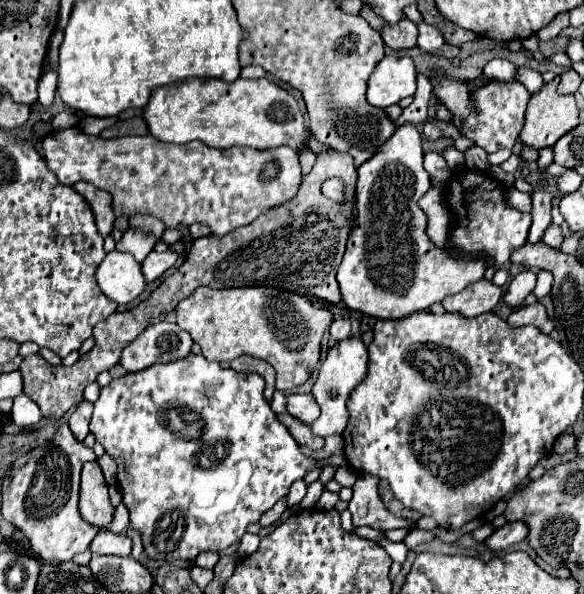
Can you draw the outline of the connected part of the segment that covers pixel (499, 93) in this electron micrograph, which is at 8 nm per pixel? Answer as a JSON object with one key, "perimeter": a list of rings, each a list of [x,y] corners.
{"perimeter":[[[492,81],[472,95],[472,115],[462,125],[464,137],[472,139],[476,145],[480,145],[486,153],[494,153],[498,149],[512,149],[516,143],[524,121],[526,121],[526,105],[530,101],[530,93],[522,83],[498,83]]]}

